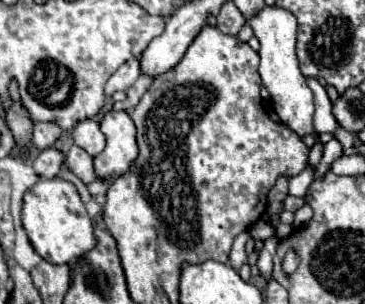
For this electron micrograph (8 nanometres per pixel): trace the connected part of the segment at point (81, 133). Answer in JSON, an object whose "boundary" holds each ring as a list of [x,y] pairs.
{"boundary":[[[95,119],[79,121],[71,129],[71,137],[73,137],[73,143],[79,145],[81,149],[85,149],[91,157],[99,155],[105,149],[105,135],[101,133],[99,123]]]}

